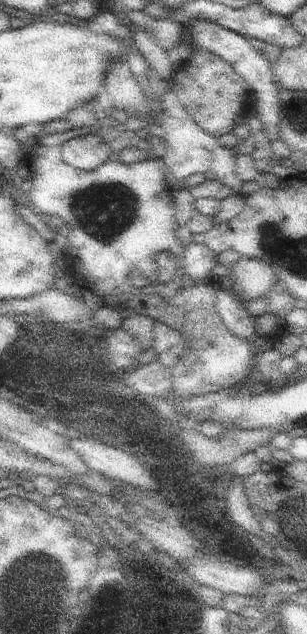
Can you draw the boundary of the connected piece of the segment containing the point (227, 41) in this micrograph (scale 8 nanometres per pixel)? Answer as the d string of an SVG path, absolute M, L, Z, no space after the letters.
M194 18L187 21L185 29L189 29L193 37L195 47L206 48L211 52L217 53L226 61L229 61L236 72L238 72L250 84L254 95L255 106L255 125L262 127L267 133L270 142L281 140L281 103L279 100L279 85L275 81L273 67L250 43L246 36L226 29L213 21L204 18Z

